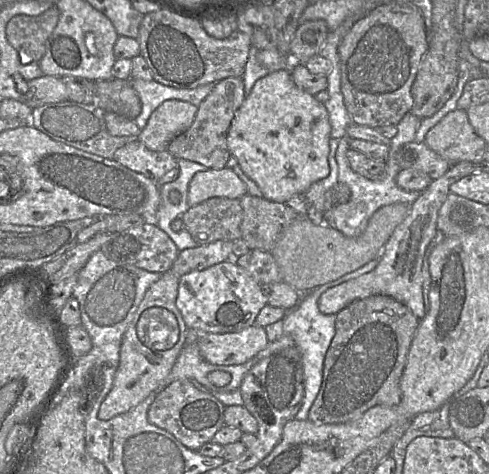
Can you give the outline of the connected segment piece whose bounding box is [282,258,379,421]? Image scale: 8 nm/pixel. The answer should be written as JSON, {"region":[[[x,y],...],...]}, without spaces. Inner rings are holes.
{"region":[[[379,258],[371,260],[355,271],[347,273],[336,280],[333,280],[313,289],[312,291],[301,297],[297,306],[292,310],[287,311],[286,315],[282,319],[283,334],[291,336],[294,340],[294,346],[300,352],[303,367],[304,398],[301,408],[296,414],[295,420],[308,420],[310,408],[313,405],[322,384],[325,355],[335,335],[336,315],[325,315],[319,311],[318,300],[320,296],[322,295],[322,293],[332,287],[371,272],[376,268],[378,262]]]}

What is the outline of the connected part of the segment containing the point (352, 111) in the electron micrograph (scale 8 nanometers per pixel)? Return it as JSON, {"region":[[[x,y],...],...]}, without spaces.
{"region":[[[390,1],[376,6],[364,18],[358,20],[338,46],[340,87],[352,123],[373,128],[396,126],[412,109],[411,88],[427,49],[424,4]]]}

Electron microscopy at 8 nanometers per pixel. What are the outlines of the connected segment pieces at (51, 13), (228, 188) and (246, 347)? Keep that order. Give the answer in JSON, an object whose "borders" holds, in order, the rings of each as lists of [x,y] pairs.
{"borders":[[[[56,6],[39,16],[17,15],[6,26],[6,38],[20,55],[22,64],[39,62],[46,52],[48,38],[59,21]]],[[[207,169],[195,173],[189,182],[187,203],[193,207],[212,197],[240,199],[245,194],[245,183],[232,169]]],[[[251,325],[239,332],[202,333],[198,340],[202,358],[213,365],[244,364],[266,348],[264,327]]]]}

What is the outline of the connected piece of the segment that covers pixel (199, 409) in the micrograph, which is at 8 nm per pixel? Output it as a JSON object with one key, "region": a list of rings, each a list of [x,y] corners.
{"region":[[[177,380],[161,388],[148,409],[148,421],[169,432],[186,448],[197,451],[210,443],[216,432],[224,426],[226,407],[211,393],[205,393],[195,387],[190,380]]]}

